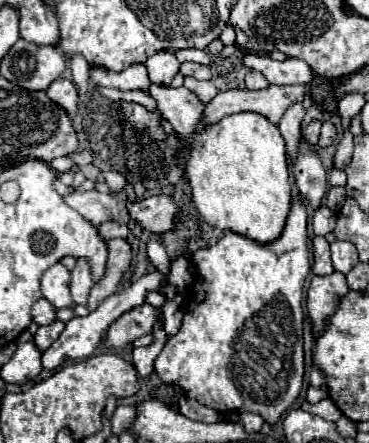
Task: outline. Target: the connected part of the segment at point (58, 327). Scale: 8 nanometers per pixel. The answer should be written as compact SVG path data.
M54 321L54 323L50 323L50 325L46 325L46 327L38 327L38 331L34 333L34 345L40 349L40 351L46 351L56 339L58 339L58 335L62 333L62 329L64 329L64 323L62 321Z

